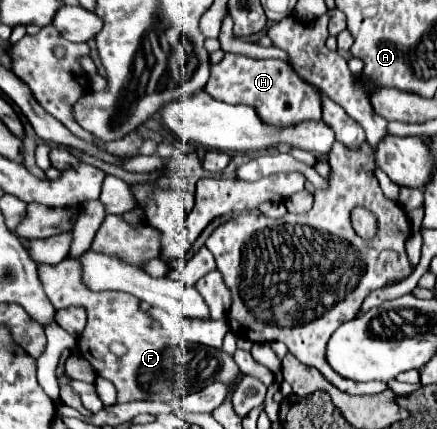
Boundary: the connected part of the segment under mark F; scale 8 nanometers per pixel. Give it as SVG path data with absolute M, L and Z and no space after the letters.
M65 259L59 263L59 267L39 267L39 279L43 283L45 295L55 307L71 307L79 305L87 309L87 327L79 337L77 351L83 359L89 361L89 365L95 369L95 373L107 381L111 381L117 389L117 403L127 403L127 401L177 401L177 397L183 397L187 393L187 385L207 385L215 381L231 383L235 375L239 373L237 363L233 361L231 355L223 353L221 349L215 351L213 347L203 347L197 343L181 343L181 345L169 345L167 339L161 333L161 325L151 319L141 307L139 299L133 295L121 293L121 291L87 291L83 287L81 275L79 275L79 261L77 259Z

